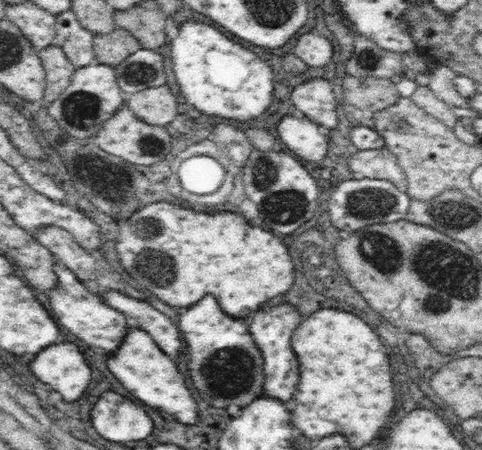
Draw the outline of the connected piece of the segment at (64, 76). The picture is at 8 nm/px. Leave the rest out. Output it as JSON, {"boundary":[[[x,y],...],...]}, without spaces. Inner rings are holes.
{"boundary":[[[54,43],[38,51],[38,55],[46,73],[46,90],[42,101],[49,104],[70,86],[77,67],[66,58],[64,50]]]}

